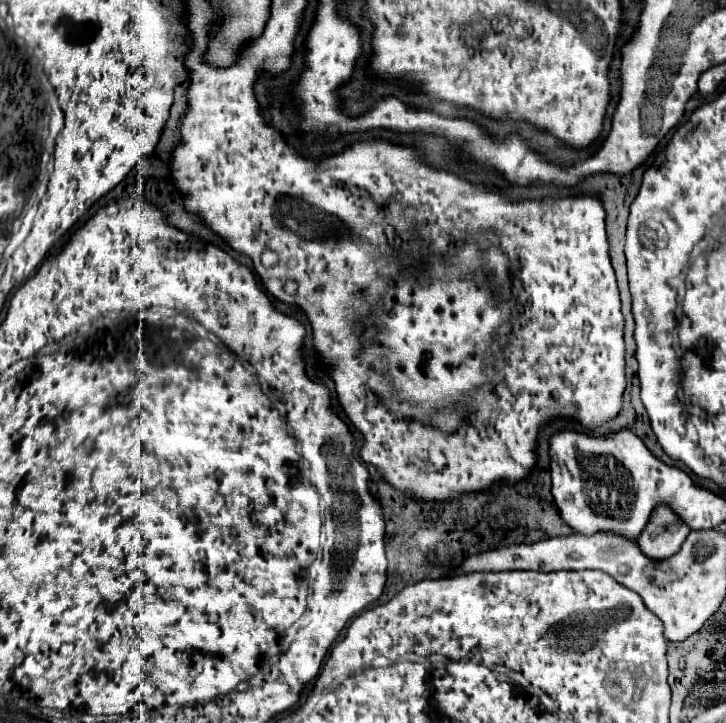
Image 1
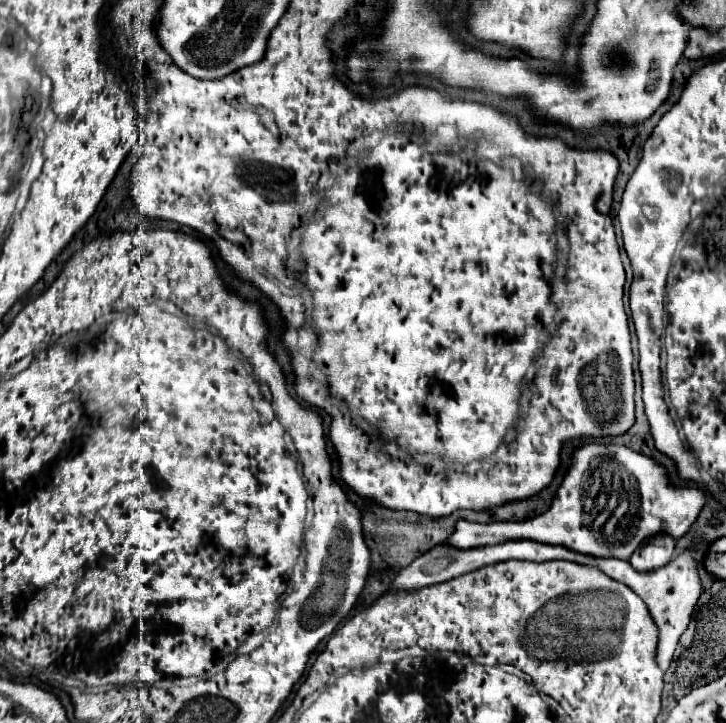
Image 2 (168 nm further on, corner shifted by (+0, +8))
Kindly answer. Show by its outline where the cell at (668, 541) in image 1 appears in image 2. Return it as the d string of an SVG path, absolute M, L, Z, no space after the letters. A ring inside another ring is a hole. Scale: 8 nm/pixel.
M653 536L643 546L639 546L639 550L635 550L635 554L629 558L629 564L637 572L651 572L665 566L671 560L673 552L675 540L671 536Z

